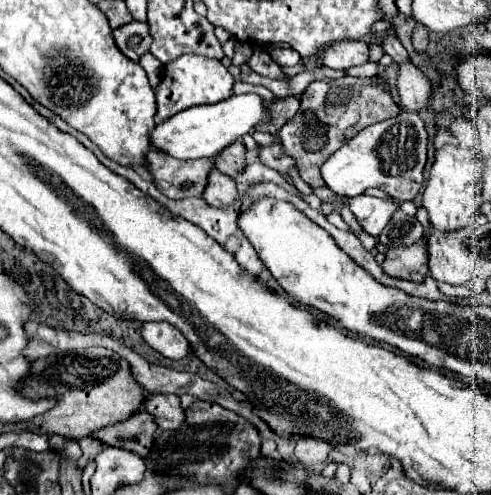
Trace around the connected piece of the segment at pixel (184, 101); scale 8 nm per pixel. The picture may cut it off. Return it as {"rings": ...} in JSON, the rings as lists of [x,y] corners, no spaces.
{"rings":[[[186,54],[186,56],[172,60],[164,68],[166,68],[164,78],[156,88],[156,104],[158,104],[156,122],[164,122],[170,116],[178,114],[190,106],[214,104],[214,102],[220,102],[220,100],[226,100],[228,96],[232,96],[234,78],[218,60],[196,56],[196,54]]]}

